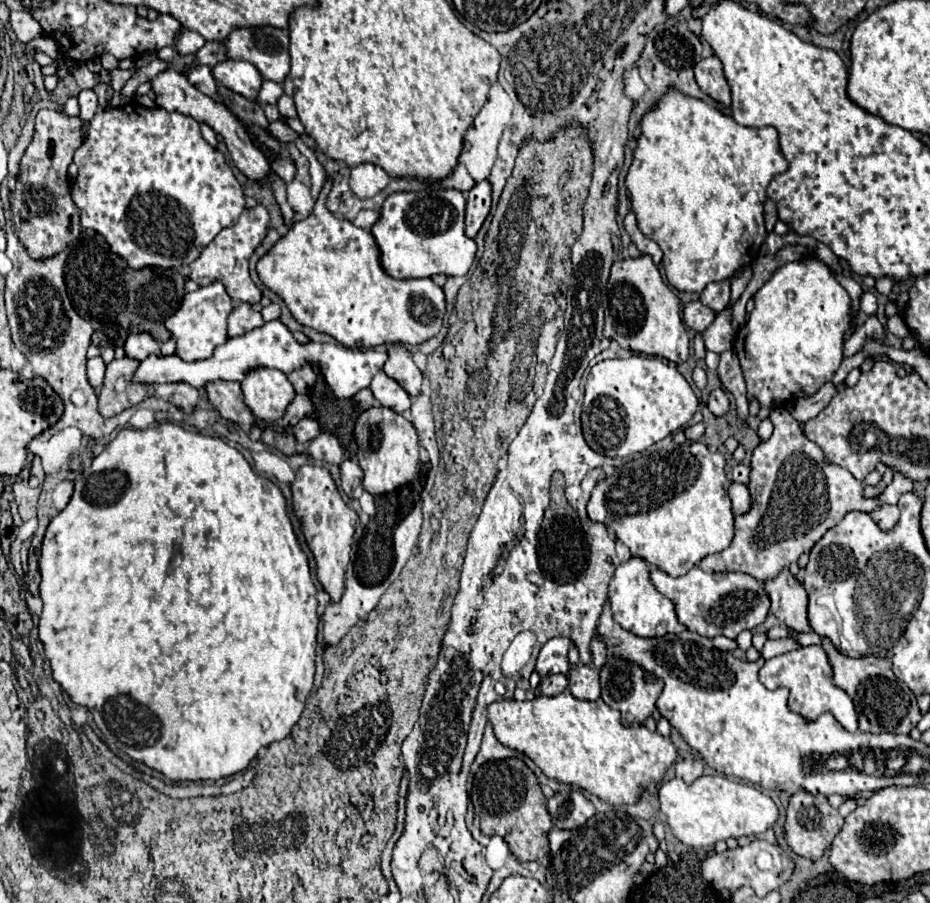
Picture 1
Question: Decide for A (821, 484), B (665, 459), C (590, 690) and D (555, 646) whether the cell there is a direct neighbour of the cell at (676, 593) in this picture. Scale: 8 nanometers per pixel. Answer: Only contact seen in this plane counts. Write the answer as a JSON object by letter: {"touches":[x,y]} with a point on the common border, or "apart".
{"A":{"touches":[731,571]},"B":{"touches":[672,574]},"C":"apart","D":"apart"}

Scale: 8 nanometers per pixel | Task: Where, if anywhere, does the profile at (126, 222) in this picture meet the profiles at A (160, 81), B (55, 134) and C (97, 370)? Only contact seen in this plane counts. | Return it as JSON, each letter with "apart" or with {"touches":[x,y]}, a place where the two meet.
{"A":{"touches":[178,111]},"B":{"touches":[76,206]},"C":"apart"}

